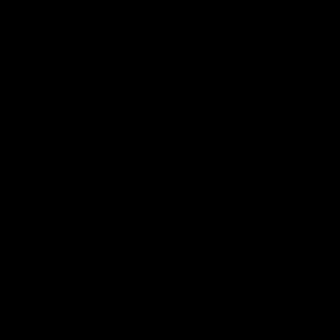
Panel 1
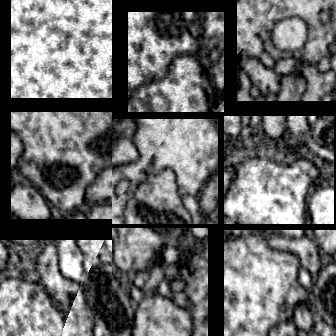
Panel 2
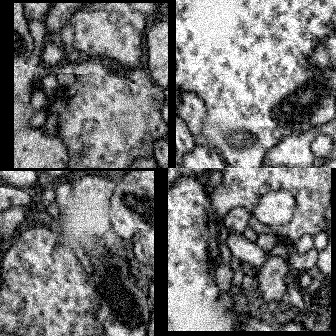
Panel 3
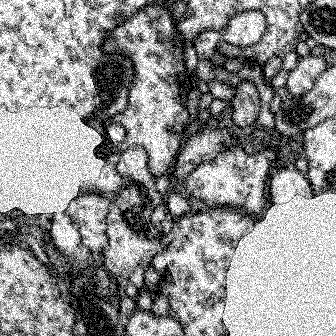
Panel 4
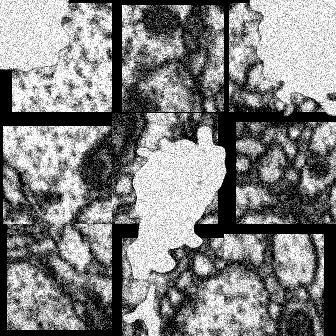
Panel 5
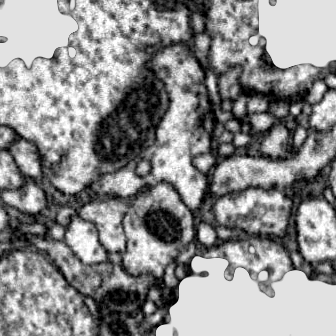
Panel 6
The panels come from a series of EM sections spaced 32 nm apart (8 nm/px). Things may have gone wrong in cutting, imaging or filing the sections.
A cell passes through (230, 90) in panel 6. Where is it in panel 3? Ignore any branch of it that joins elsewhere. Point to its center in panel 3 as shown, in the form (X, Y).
(237, 219)

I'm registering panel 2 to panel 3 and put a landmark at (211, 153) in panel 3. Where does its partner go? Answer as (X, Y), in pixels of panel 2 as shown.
(32, 191)

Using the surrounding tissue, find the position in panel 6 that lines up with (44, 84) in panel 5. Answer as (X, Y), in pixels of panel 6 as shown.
(47, 64)

